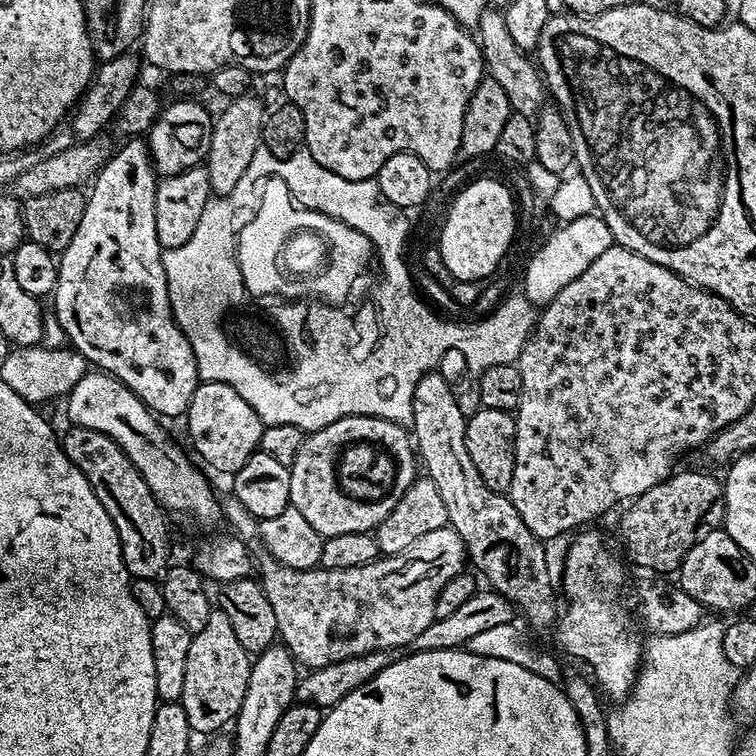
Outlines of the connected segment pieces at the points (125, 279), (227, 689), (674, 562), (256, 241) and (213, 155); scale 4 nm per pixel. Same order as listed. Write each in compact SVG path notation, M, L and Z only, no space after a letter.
M128 138L123 141L124 145L120 149L113 151L105 162L104 167L96 173L91 181L90 189L84 201L82 210L82 222L78 222L78 234L70 238L70 246L66 246L63 252L59 253L58 282L56 290L50 297L50 303L56 307L54 318L62 326L64 339L76 351L85 357L89 365L95 366L99 371L108 373L115 380L121 380L124 385L132 390L135 396L140 399L157 417L180 416L187 413L190 406L190 398L194 398L196 385L201 383L198 374L198 366L194 362L194 352L186 338L184 331L176 325L176 320L172 316L170 306L170 294L168 293L168 283L166 282L166 270L164 269L164 257L158 242L158 230L154 226L154 198L156 197L156 186L158 183L158 173L152 167L152 156L148 153L147 143L140 138Z
M219 610L212 611L210 618L206 618L206 626L202 626L190 642L184 685L178 701L182 710L186 710L186 719L193 733L216 734L235 721L242 698L246 698L252 662L253 657L244 649L242 642L238 642L234 626L230 626L230 618Z
M679 472L635 497L623 509L625 512L618 522L618 532L627 554L625 557L660 574L675 573L679 569L682 558L699 539L703 523L705 529L714 530L723 521L721 481L702 472Z
M264 184L264 188L255 191L260 192L260 200L256 200L256 208L252 208L248 216L256 216L256 220L248 224L244 244L240 244L240 264L244 264L244 280L248 280L248 288L252 288L252 292L284 292L284 296L320 292L320 296L328 296L328 300L340 300L348 290L348 284L360 276L360 268L368 264L370 238L366 234L348 232L348 226L340 228L340 224L332 224L332 220L324 220L324 216L288 208L288 196L284 196L280 184Z
M255 94L237 96L229 99L215 117L212 125L210 146L206 150L206 167L210 186L217 197L228 196L234 186L238 186L242 174L246 174L246 166L250 166L250 158L262 146L264 135L264 118L266 107Z

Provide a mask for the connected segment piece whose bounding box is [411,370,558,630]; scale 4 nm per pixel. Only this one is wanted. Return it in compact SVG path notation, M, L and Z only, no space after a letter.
M436 370L426 372L415 384L411 427L417 455L423 467L426 466L427 477L438 487L438 494L446 505L449 527L462 538L471 565L473 562L484 572L493 591L502 593L519 611L521 608L534 627L552 628L558 618L558 608L556 612L547 545L526 526L505 493L490 490L482 482L482 474L475 469L466 449L467 417L452 388Z

